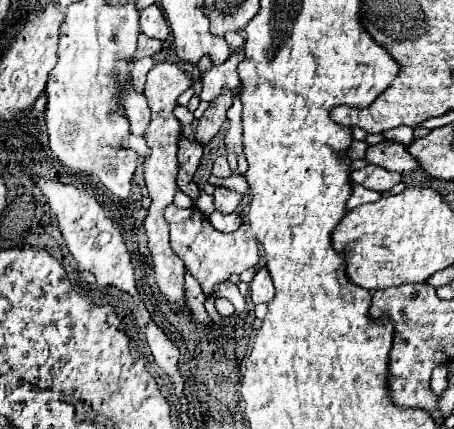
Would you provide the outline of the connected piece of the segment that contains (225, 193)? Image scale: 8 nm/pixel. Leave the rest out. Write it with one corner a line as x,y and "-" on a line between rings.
216,186
216,192
214,192
216,210
228,214
228,212
232,212
232,210
236,210
240,206
240,200
242,200
240,192
224,188
224,186

